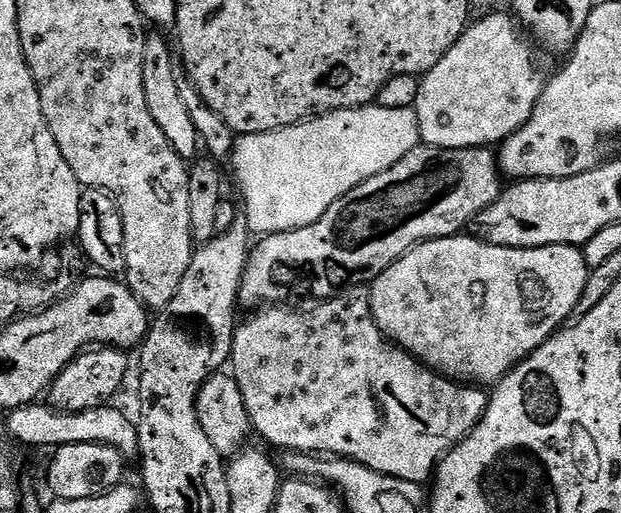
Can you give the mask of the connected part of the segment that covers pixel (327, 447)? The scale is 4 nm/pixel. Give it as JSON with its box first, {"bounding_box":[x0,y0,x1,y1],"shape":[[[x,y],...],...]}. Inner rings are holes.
{"bounding_box":[229,285,489,484],"shape":[[[356,285],[333,299],[319,301],[312,311],[290,311],[287,305],[267,305],[256,310],[252,319],[238,324],[233,337],[233,349],[229,360],[230,374],[234,375],[241,389],[241,397],[245,401],[245,409],[251,418],[251,426],[256,436],[260,435],[267,443],[280,447],[283,453],[306,453],[316,457],[334,457],[351,459],[354,463],[365,465],[377,473],[385,473],[389,477],[397,477],[401,481],[426,484],[434,476],[436,466],[452,451],[462,439],[470,435],[471,430],[479,424],[487,408],[489,398],[486,390],[475,385],[456,383],[453,379],[445,379],[442,375],[424,367],[418,359],[407,354],[402,347],[396,347],[384,335],[377,325],[371,308],[371,288],[367,285]]]}

